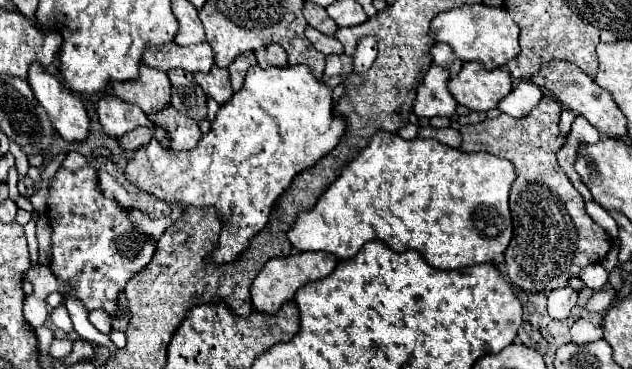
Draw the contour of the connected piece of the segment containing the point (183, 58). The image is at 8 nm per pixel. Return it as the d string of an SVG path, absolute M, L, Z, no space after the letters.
M175 42L147 46L143 52L143 62L165 72L171 68L183 68L187 72L207 72L215 64L209 42L193 46L177 46Z

